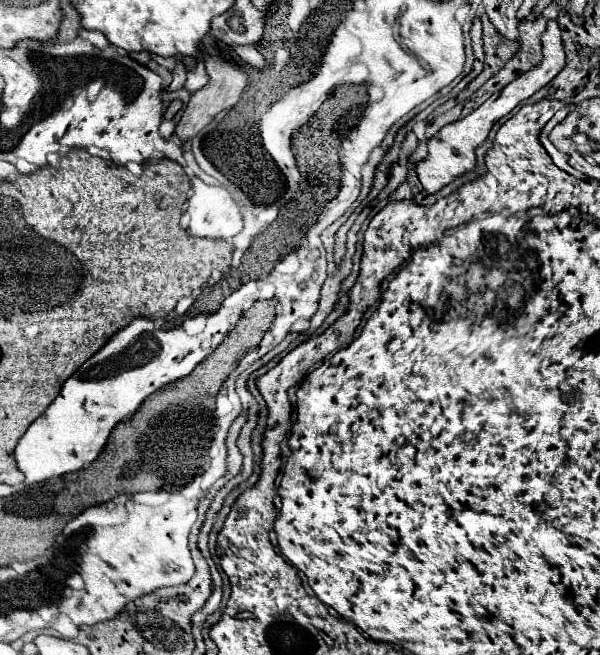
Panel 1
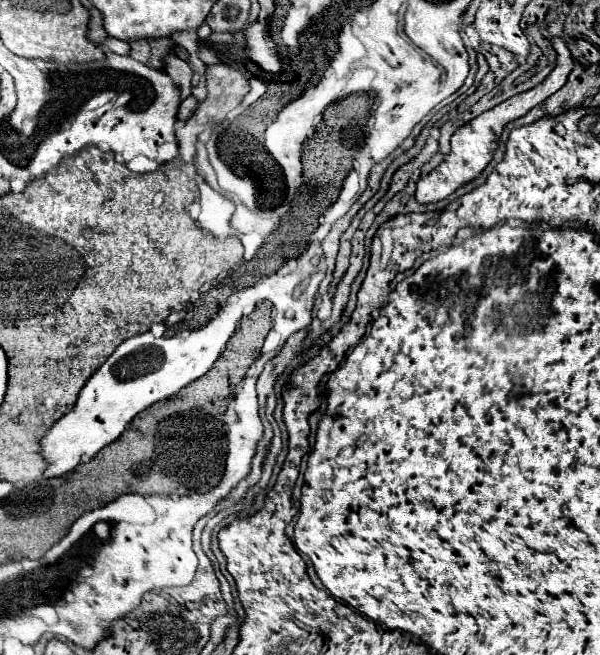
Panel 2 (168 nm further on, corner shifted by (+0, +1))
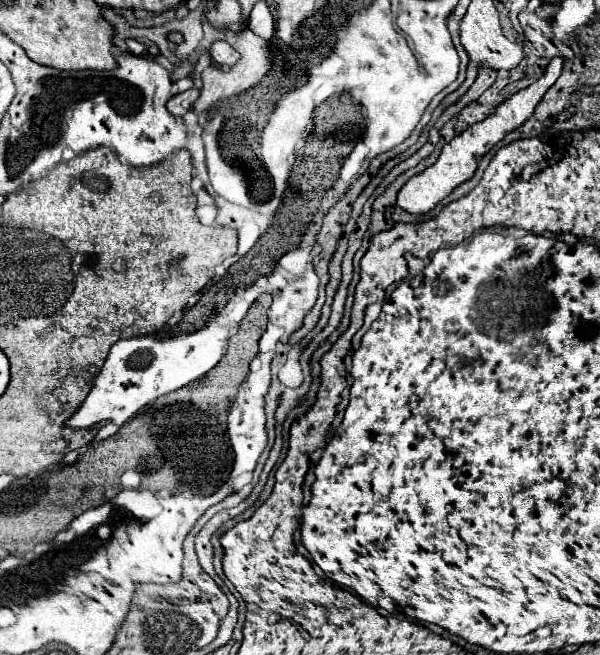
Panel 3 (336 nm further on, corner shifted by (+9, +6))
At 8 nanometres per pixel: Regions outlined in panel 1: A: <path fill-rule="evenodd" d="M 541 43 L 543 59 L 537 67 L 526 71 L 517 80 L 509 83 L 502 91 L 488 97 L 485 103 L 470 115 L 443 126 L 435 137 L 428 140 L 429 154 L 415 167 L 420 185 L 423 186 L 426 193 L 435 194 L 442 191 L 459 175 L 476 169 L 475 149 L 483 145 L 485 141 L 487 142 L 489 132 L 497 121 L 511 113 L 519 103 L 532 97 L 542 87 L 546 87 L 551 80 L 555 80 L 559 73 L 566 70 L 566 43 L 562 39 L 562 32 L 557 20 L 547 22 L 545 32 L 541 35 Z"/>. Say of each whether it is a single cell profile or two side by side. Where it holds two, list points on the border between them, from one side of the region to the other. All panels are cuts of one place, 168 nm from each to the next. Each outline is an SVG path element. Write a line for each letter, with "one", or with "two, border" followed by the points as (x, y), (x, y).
A: one

